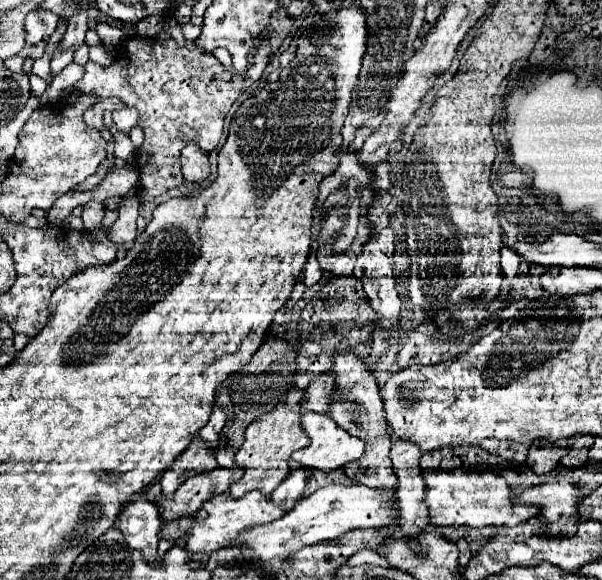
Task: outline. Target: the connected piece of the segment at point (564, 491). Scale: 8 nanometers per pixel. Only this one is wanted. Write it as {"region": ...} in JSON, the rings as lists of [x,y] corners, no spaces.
{"region":[[[550,481],[534,485],[524,491],[526,495],[512,497],[514,503],[528,503],[540,509],[538,517],[544,521],[544,531],[550,535],[572,537],[578,525],[578,503],[580,493],[570,481]]]}

